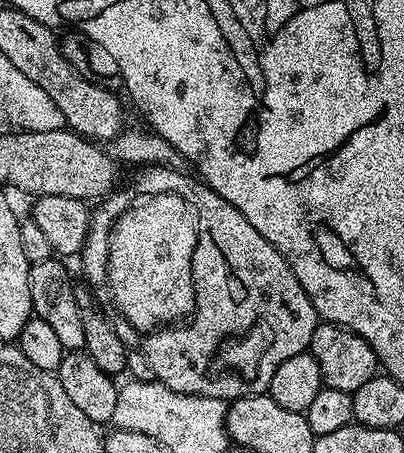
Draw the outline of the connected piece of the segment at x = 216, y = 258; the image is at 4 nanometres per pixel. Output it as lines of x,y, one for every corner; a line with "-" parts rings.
146,166
141,172
144,183
165,186
187,200
198,215
198,237
192,254
195,309
188,322
181,326
166,326
141,337
140,351
152,365
154,379
168,386
168,390
223,402
269,393
272,374
276,374
277,368
288,362
288,358
296,358
296,354
309,349
312,334
320,323
304,286
300,286
288,262
284,262
281,254
262,237
260,230
256,230
232,202
220,198
220,194
213,192
201,179
165,166

